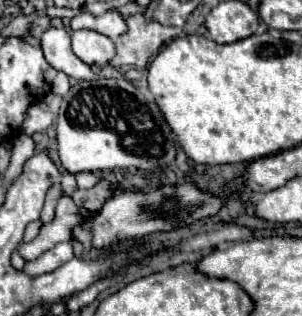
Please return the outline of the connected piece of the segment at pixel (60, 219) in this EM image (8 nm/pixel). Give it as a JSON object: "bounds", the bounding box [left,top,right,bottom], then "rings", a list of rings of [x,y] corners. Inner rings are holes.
{"bounds":[18,196,80,260],"rings":[[[62,196],[50,224],[42,224],[40,234],[32,242],[22,242],[18,252],[24,260],[36,260],[42,252],[54,248],[58,242],[72,240],[72,230],[80,222],[80,212],[70,196]]]}

